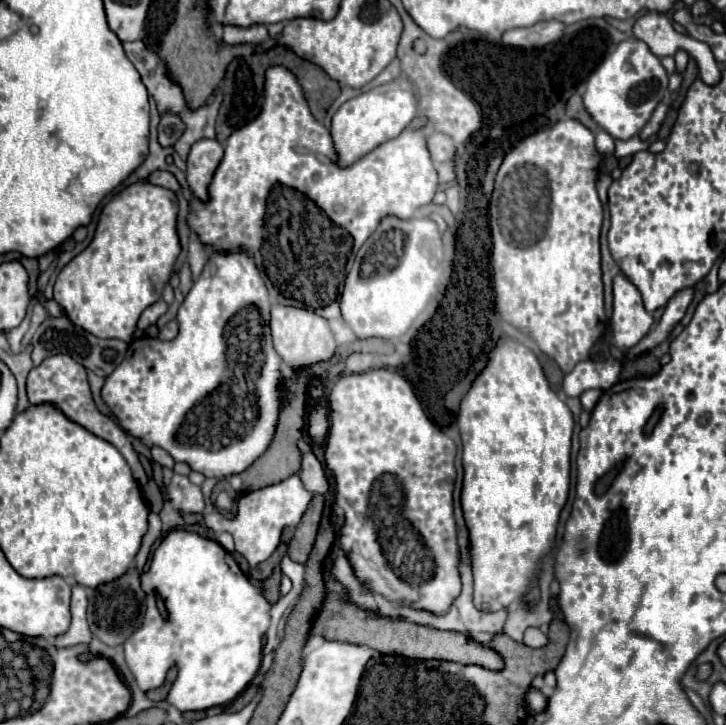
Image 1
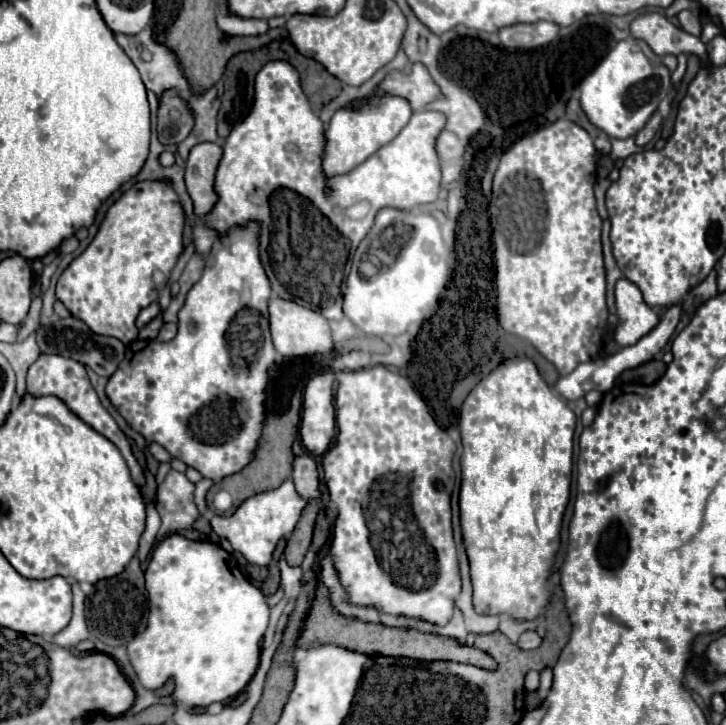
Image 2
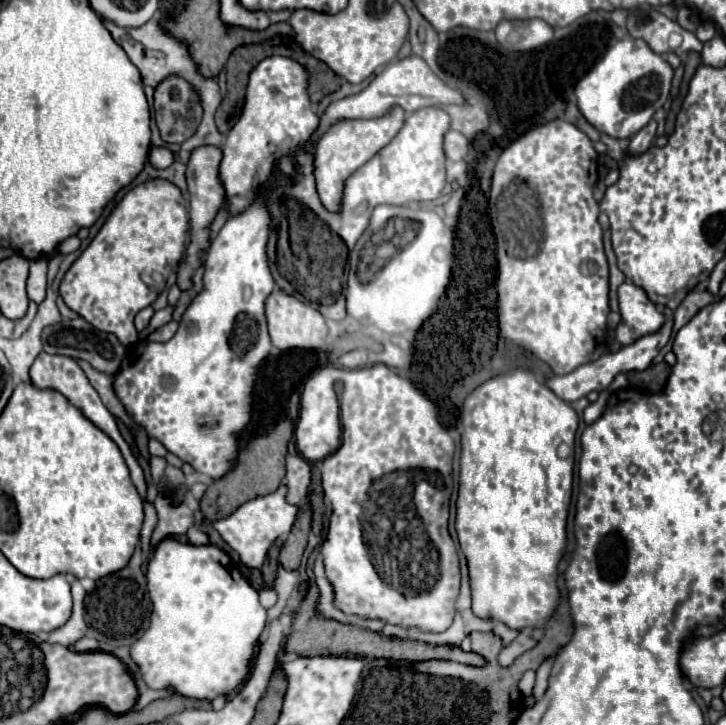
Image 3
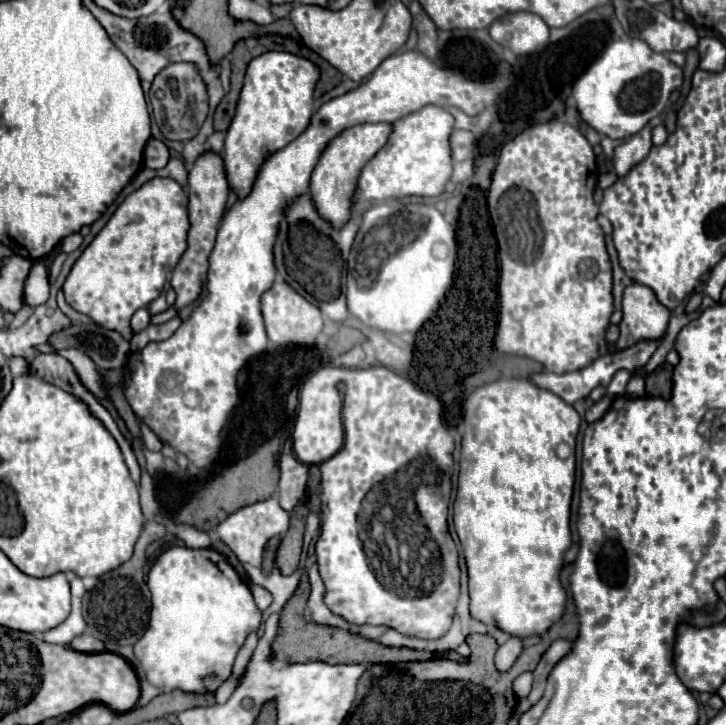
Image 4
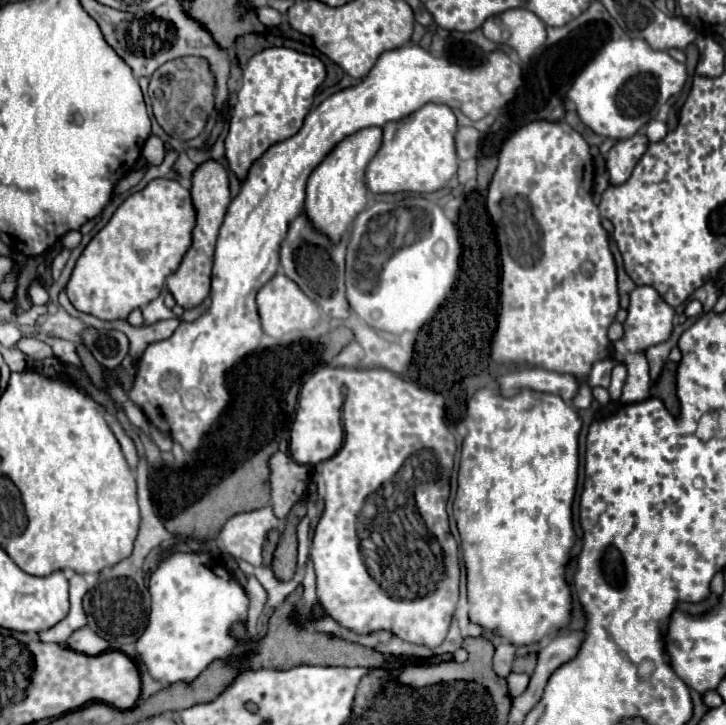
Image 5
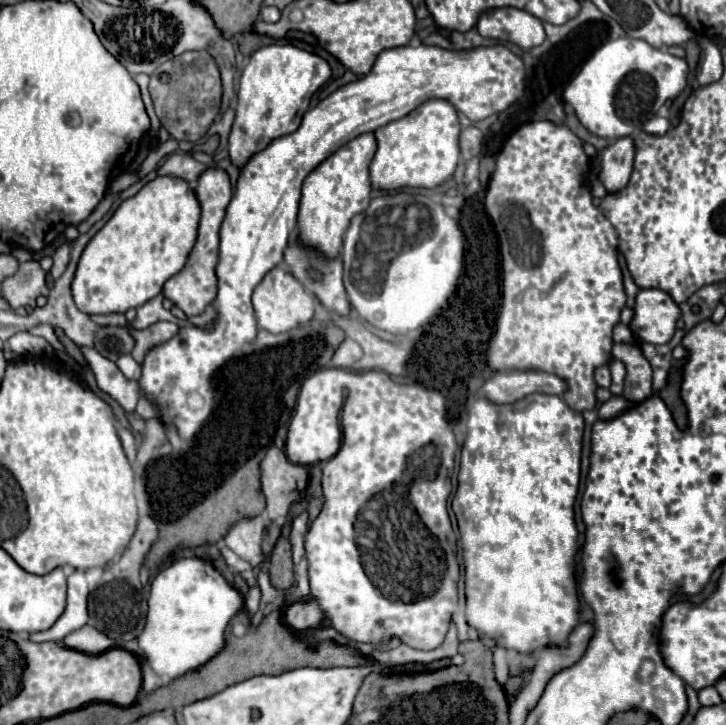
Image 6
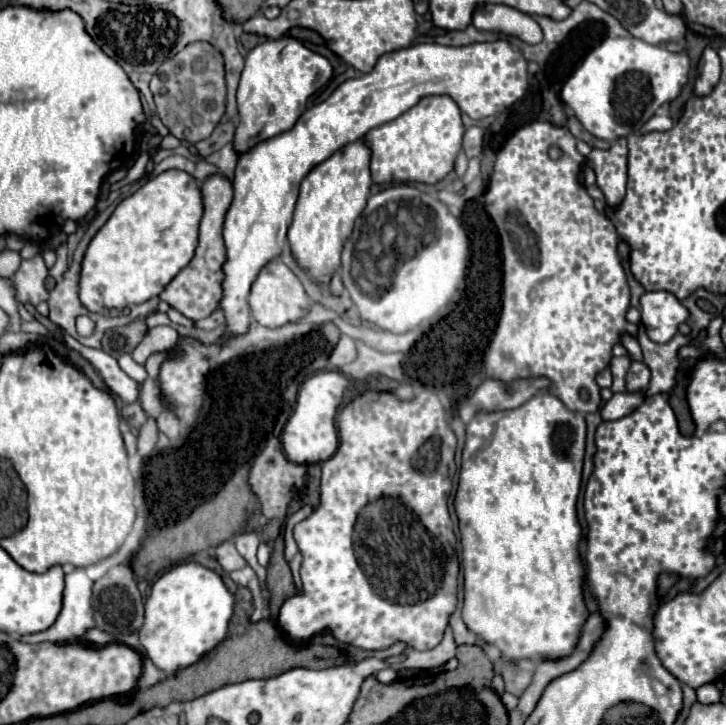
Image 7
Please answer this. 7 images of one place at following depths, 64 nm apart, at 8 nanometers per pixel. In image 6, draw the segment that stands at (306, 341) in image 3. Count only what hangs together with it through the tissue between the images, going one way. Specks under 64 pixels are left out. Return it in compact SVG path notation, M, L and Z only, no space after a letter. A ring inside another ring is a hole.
M280 266L270 270L264 276L264 280L256 286L254 296L252 296L252 304L254 304L258 326L262 330L268 330L270 334L284 334L292 328L310 324L316 314L316 304L314 304L312 296L302 288L302 284L292 274L288 274Z

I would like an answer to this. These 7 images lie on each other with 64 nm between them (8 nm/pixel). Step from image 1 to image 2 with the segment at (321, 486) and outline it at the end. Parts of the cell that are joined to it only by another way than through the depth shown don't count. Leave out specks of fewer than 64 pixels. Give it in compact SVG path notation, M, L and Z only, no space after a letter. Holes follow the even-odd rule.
M304 452L294 460L294 472L292 478L296 482L296 490L306 498L318 498L320 496L320 478L318 478L318 466L312 458L312 454Z

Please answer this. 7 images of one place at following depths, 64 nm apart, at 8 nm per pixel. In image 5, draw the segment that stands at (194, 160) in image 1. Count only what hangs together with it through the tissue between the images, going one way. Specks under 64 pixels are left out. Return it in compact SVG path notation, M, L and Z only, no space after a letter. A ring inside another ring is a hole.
M208 160L198 166L192 174L192 204L196 210L196 226L192 232L192 244L182 258L180 268L168 276L166 286L172 292L174 300L182 308L198 306L210 294L210 272L212 272L212 254L218 236L218 228L224 220L226 208L230 204L230 188L228 188L228 172L218 160Z

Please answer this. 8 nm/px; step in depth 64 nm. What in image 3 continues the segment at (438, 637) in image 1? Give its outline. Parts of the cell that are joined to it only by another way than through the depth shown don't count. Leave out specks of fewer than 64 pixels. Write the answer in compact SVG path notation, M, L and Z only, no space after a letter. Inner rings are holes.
M310 580L308 594L300 602L300 608L294 614L292 620L292 632L286 640L286 652L298 652L300 656L312 656L312 654L336 654L336 656L360 656L360 658L392 658L392 660L410 660L410 662L420 662L420 660L452 660L452 662L462 662L470 666L486 666L486 658L474 652L464 652L460 646L436 646L428 642L414 642L414 640L400 640L400 638L390 638L380 632L372 632L360 626L352 624L342 624L336 620L322 618L316 610L318 604L318 586L314 580Z

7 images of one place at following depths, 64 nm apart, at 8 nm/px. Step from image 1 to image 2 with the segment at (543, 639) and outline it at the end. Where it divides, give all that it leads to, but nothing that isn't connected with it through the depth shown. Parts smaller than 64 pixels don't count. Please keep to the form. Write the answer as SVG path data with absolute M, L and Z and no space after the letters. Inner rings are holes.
M528 630L528 632L524 632L524 634L520 636L520 640L518 640L518 646L520 646L522 650L532 650L532 648L540 646L540 642L542 642L542 638L538 636L538 632L534 632L534 630Z

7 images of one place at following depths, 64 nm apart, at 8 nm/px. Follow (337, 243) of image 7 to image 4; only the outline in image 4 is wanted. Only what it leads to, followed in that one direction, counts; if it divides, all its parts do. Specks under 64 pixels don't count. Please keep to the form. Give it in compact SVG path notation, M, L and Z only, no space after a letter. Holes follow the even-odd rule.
M388 122L356 124L348 130L342 130L336 138L332 138L332 142L328 142L310 178L310 194L320 216L330 220L334 226L342 226L350 218L350 196L354 194L356 178L362 166L388 142L390 134L392 134L392 124Z

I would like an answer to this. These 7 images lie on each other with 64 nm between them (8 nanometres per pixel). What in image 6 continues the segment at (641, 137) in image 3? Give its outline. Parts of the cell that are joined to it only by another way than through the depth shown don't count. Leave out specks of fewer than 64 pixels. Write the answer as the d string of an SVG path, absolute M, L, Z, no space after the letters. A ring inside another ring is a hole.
M632 136L618 138L614 144L598 152L602 162L602 182L608 192L622 190L628 184L636 156L636 140Z

